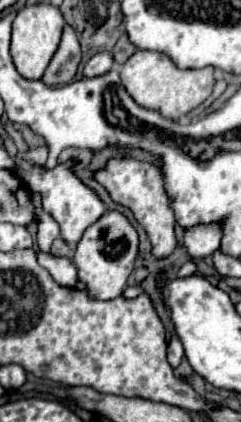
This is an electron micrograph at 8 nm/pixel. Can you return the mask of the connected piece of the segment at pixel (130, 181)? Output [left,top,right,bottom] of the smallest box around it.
[95,159,177,259]

